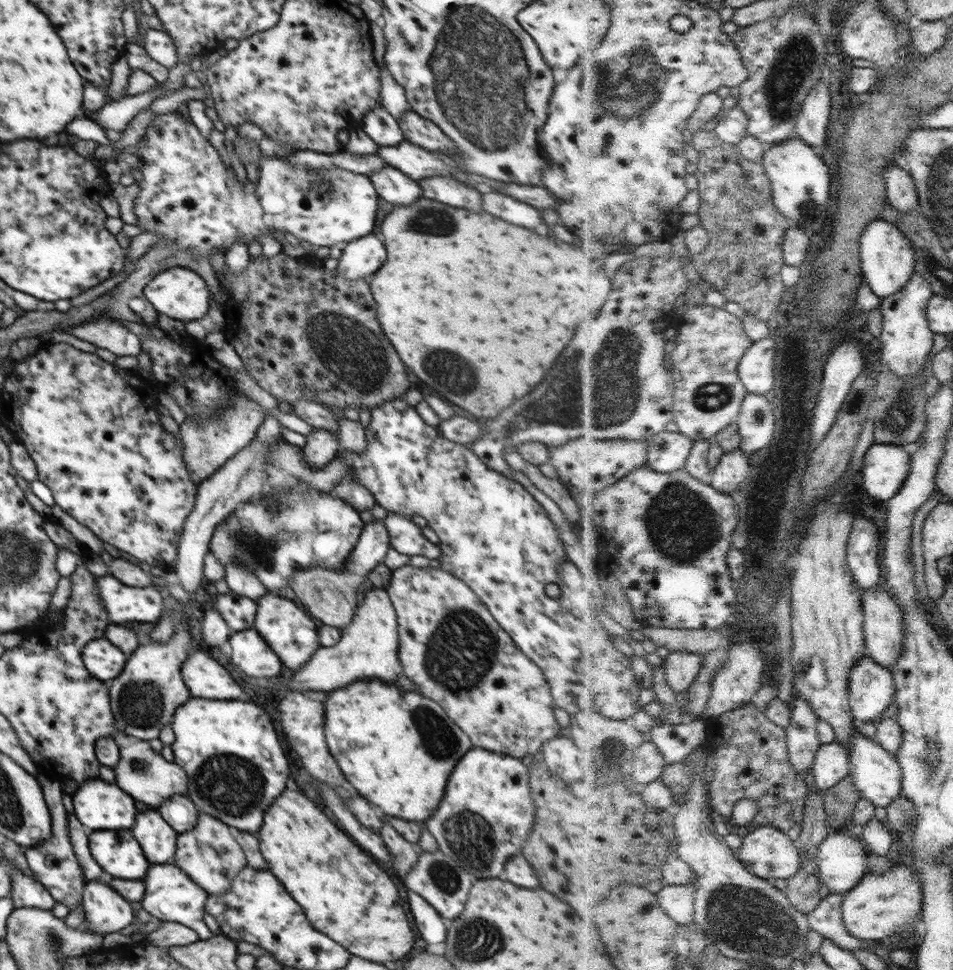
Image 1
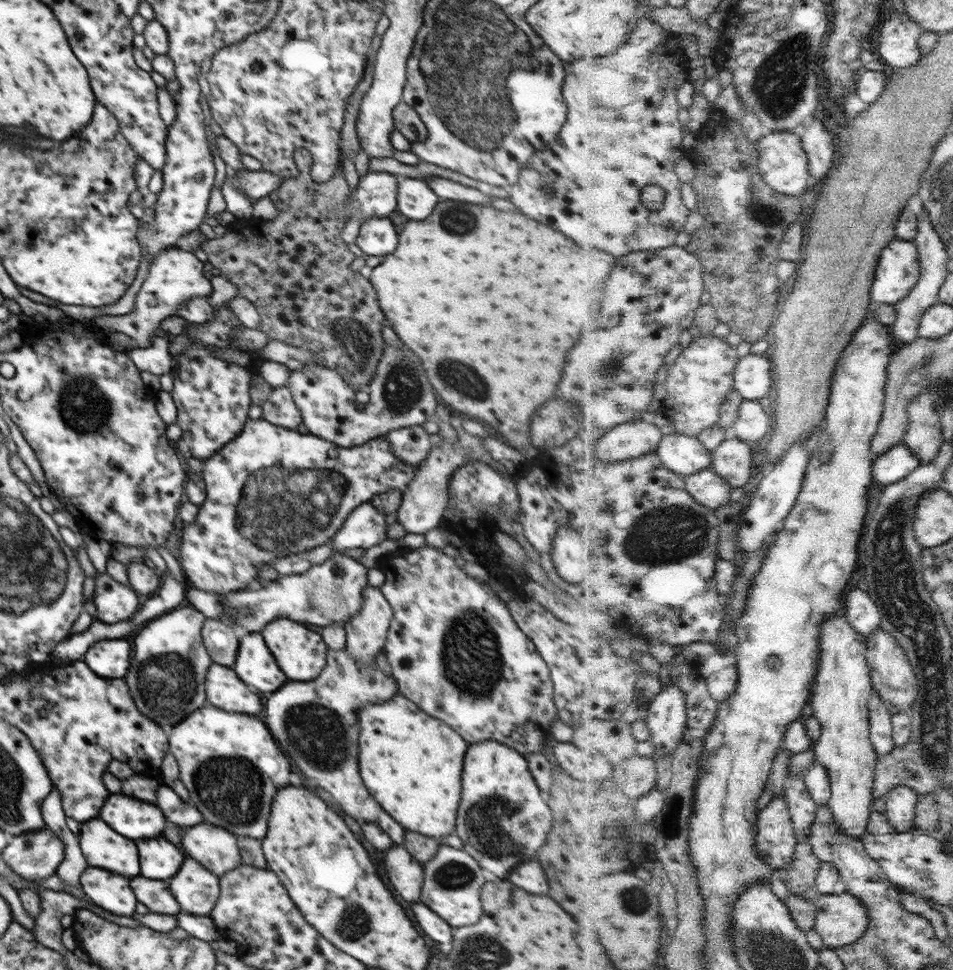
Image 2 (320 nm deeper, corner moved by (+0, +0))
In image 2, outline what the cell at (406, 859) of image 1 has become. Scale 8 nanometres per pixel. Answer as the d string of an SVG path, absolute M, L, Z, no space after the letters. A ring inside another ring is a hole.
M346 648L340 650L327 649L327 662L316 680L312 682L286 682L280 690L272 692L272 696L266 700L266 726L272 733L279 747L290 758L298 770L316 782L316 786L328 790L334 800L340 804L340 808L356 818L366 822L376 823L393 840L396 846L400 846L404 840L404 828L394 822L370 796L366 790L360 772L358 772L358 726L359 712L370 704L380 704L394 698L399 694L399 688L394 677L384 674L375 666L358 664Z

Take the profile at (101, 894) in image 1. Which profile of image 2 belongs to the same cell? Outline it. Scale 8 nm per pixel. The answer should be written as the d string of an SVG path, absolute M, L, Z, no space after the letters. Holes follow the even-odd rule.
M86 868L79 884L88 899L116 916L134 916L136 896L130 888L130 878L106 872L102 868Z

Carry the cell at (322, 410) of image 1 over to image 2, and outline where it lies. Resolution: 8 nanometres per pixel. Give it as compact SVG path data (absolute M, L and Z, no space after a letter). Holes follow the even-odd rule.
M273 387L266 402L261 406L262 419L288 429L295 429L303 423L300 410L293 401L290 389Z

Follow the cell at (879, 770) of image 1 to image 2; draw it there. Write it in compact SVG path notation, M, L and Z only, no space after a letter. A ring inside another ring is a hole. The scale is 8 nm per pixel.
M905 784L886 795L887 814L897 832L918 831L916 820L920 799L921 794Z

